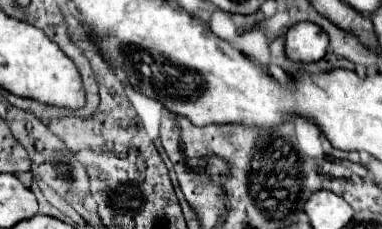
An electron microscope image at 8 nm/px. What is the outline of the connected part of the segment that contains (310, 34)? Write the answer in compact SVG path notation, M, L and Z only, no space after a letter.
M311 21L293 25L285 35L285 51L293 61L311 63L325 57L329 47L329 35Z

